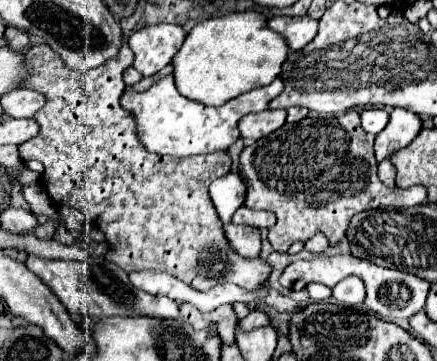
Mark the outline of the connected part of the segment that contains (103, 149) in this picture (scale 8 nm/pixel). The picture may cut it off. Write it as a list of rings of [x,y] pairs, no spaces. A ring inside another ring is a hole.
[[[140,21],[135,28],[124,34],[124,44],[116,58],[104,62],[98,68],[92,68],[88,72],[72,70],[68,68],[56,52],[48,44],[32,46],[26,54],[26,66],[30,68],[30,74],[24,82],[20,82],[20,88],[30,88],[46,96],[46,106],[40,108],[40,112],[34,114],[34,120],[40,124],[40,132],[20,144],[20,156],[22,160],[40,160],[44,164],[42,180],[50,194],[50,198],[58,206],[70,206],[80,210],[88,220],[92,220],[104,234],[106,242],[110,244],[110,252],[106,252],[106,260],[112,260],[126,272],[141,270],[160,270],[176,276],[178,280],[184,280],[188,286],[206,292],[208,288],[214,288],[222,282],[232,282],[248,292],[262,286],[272,266],[258,258],[242,258],[226,240],[222,222],[218,218],[218,212],[210,200],[208,186],[212,180],[224,176],[230,172],[230,156],[228,152],[212,152],[208,156],[188,156],[188,158],[174,158],[174,156],[158,156],[144,152],[136,140],[136,130],[132,124],[132,116],[120,108],[120,94],[124,92],[124,80],[122,72],[128,68],[134,60],[132,50],[128,48],[130,34],[146,26]],[[212,250],[214,258],[226,256],[224,270],[218,272],[218,276],[212,276]]]

